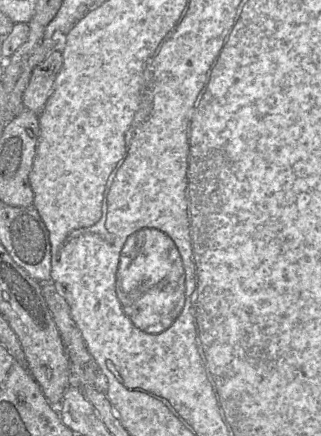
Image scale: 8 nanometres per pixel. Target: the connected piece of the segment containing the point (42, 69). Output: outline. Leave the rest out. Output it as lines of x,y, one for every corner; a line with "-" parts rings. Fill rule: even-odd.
55,48
32,70
29,83
23,93
23,108
39,116
53,91
55,79
62,64
63,56
61,49

